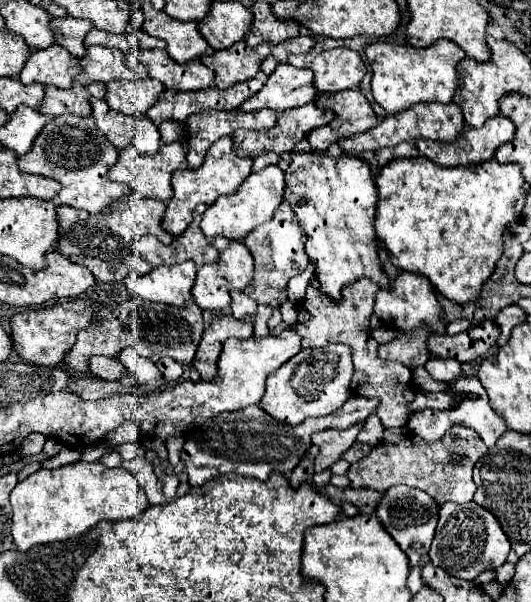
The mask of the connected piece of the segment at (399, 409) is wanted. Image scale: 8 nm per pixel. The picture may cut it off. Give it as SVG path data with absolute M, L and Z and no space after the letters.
M315 281L307 287L305 301L299 311L299 321L297 321L297 331L303 337L303 349L313 349L313 347L323 347L327 343L343 343L351 349L354 373L351 379L351 391L355 395L367 397L367 399L377 399L379 405L375 409L375 415L381 419L385 427L405 427L409 421L409 403L415 399L415 385L411 377L411 369L405 365L399 365L395 361L379 361L377 357L377 347L379 343L369 337L369 319L373 315L373 305L375 305L375 293L379 287L373 281L357 281L355 285L349 285L343 289L343 301L327 301L319 293L319 287Z

